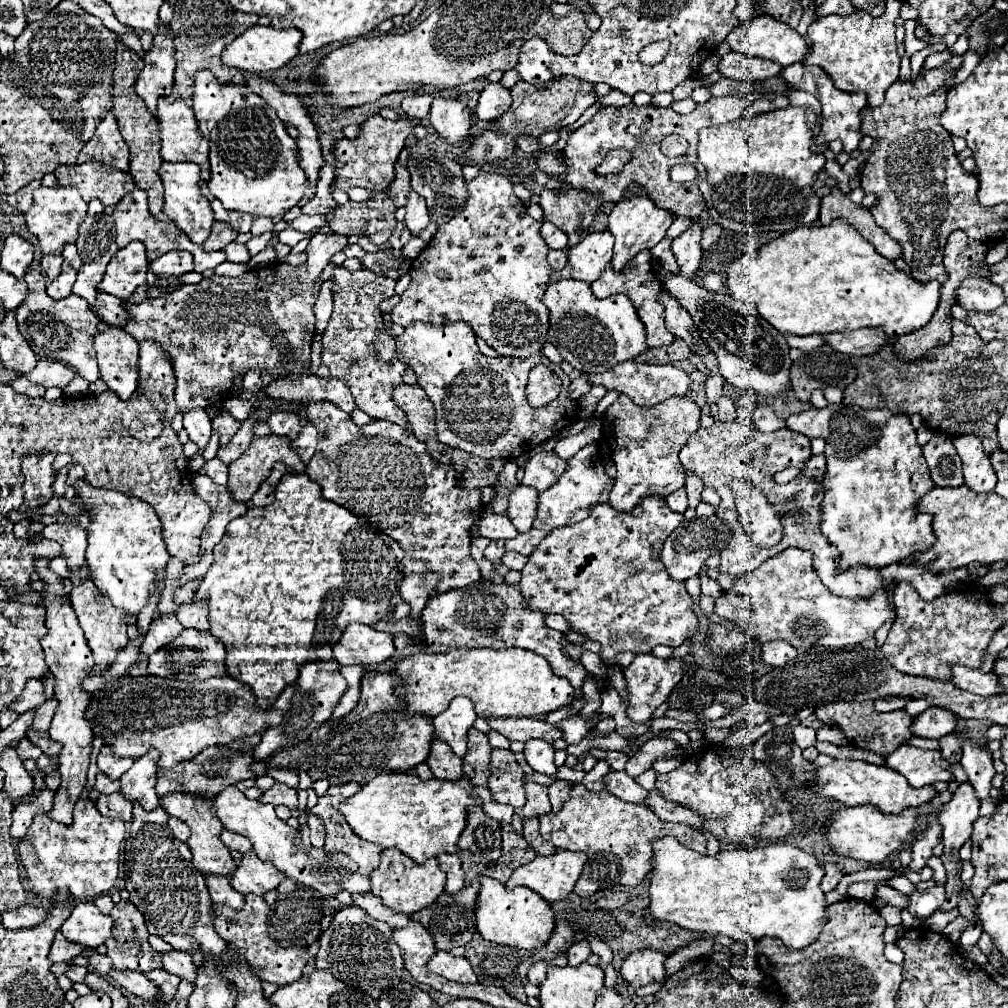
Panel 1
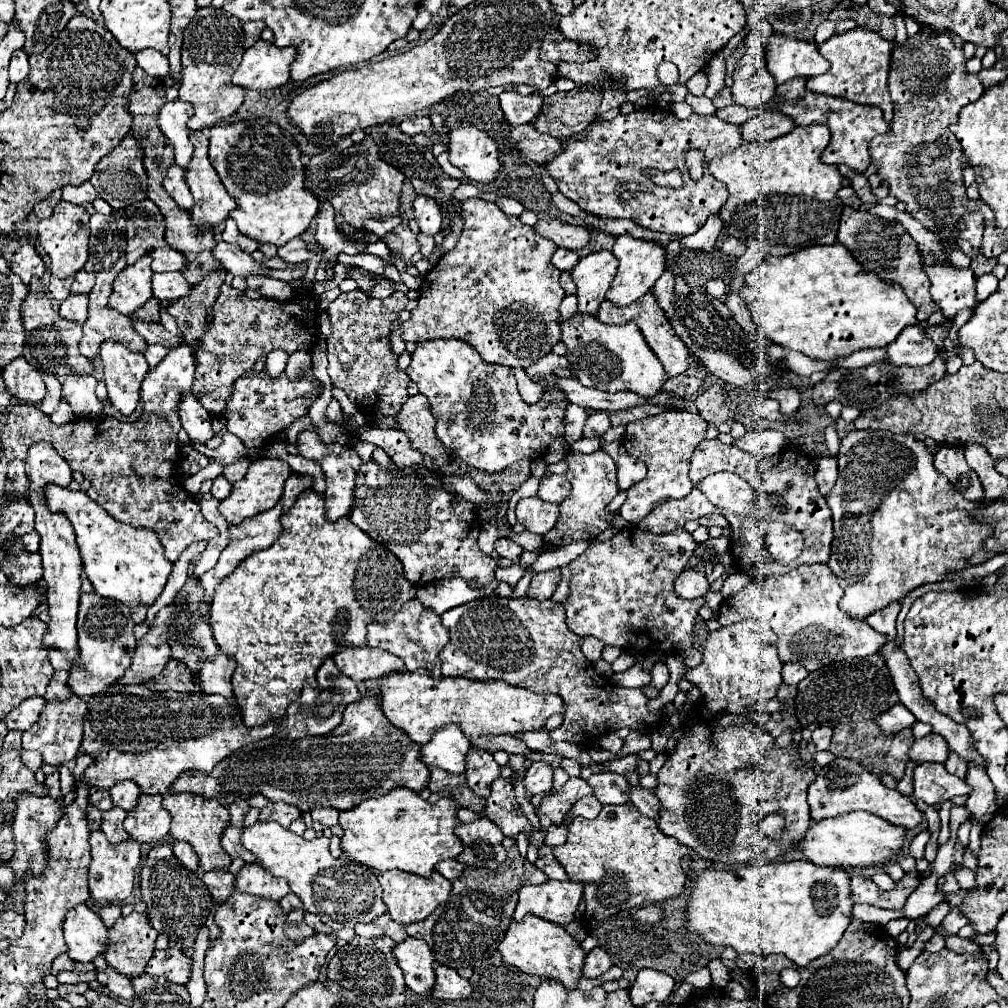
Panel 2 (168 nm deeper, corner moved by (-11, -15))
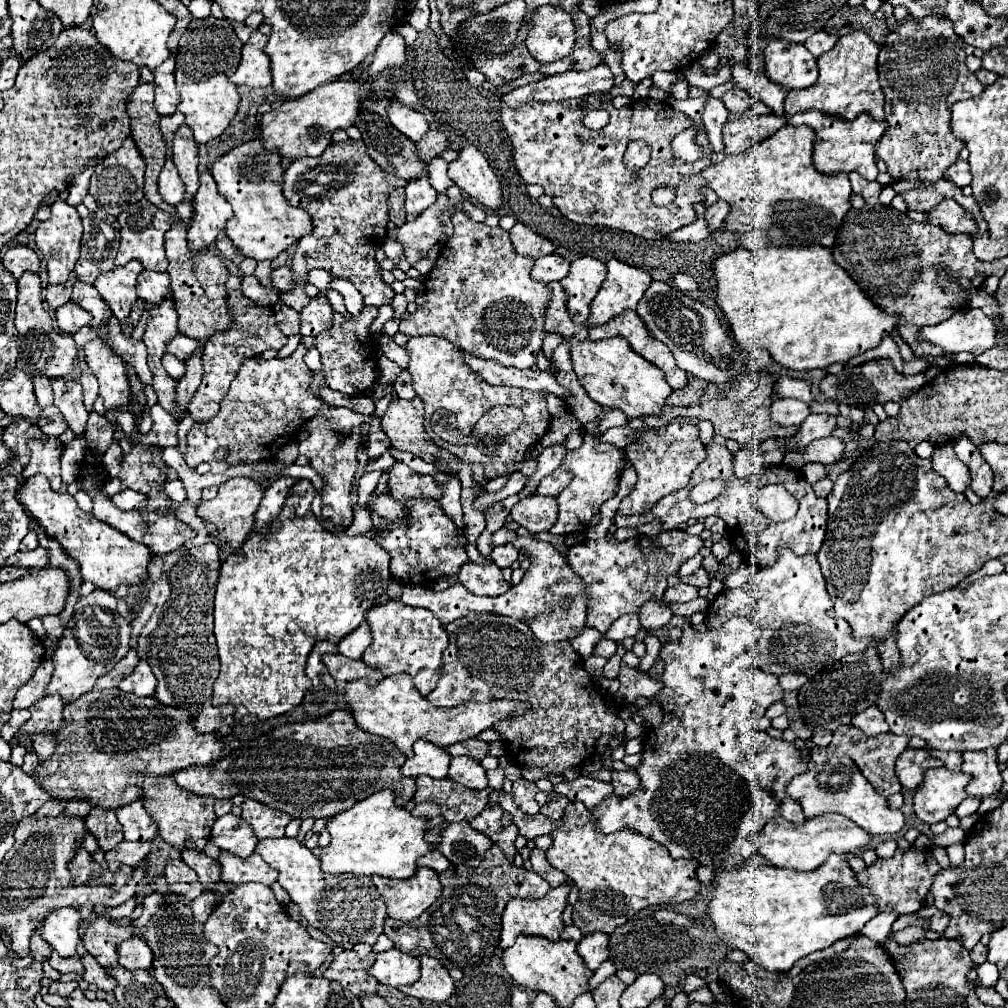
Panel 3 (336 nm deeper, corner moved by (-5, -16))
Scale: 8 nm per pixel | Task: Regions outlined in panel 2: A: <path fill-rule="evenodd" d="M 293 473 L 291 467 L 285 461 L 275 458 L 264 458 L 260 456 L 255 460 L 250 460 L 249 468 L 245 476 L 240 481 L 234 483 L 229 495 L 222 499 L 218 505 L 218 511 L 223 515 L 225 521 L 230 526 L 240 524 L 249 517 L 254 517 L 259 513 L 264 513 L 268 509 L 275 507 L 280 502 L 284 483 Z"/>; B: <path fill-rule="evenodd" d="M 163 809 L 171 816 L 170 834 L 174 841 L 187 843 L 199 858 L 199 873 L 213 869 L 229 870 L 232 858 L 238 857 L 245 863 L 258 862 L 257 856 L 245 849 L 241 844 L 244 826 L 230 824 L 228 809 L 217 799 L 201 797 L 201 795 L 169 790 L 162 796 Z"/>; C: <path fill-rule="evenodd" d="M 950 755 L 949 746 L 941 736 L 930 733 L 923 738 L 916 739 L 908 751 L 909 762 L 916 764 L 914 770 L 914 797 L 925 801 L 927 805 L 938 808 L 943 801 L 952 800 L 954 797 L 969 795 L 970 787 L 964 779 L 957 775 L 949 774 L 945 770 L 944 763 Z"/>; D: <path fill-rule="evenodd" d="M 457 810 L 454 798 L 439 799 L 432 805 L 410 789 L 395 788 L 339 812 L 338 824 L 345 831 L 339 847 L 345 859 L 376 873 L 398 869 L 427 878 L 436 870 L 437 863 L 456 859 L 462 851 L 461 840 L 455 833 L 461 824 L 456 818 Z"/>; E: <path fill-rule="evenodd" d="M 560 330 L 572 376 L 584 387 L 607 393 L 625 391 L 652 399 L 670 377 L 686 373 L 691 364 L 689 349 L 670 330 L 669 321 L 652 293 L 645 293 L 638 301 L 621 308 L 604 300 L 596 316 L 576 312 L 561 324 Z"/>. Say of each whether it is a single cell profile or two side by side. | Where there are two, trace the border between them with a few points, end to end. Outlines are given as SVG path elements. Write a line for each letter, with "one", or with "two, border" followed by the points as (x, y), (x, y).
A: one
B: two, border (230, 824), (222, 831), (219, 841), (222, 848), (232, 857)
C: two, border (943, 764), (927, 761), (916, 765)
D: one
E: two, border (595, 316), (606, 324), (620, 325), (628, 321), (633, 322), (649, 349), (670, 376)

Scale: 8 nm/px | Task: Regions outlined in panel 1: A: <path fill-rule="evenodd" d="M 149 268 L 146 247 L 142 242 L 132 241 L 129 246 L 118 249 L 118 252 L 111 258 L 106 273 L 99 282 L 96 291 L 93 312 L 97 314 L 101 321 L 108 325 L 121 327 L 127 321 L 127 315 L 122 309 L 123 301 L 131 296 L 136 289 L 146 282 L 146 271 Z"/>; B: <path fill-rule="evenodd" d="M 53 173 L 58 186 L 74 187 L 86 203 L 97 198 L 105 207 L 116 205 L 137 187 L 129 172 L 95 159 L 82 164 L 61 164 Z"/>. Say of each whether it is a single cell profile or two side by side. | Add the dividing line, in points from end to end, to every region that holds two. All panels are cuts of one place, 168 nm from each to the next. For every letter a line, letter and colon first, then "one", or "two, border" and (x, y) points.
A: two, border (97, 291), (105, 291), (122, 301)
B: one

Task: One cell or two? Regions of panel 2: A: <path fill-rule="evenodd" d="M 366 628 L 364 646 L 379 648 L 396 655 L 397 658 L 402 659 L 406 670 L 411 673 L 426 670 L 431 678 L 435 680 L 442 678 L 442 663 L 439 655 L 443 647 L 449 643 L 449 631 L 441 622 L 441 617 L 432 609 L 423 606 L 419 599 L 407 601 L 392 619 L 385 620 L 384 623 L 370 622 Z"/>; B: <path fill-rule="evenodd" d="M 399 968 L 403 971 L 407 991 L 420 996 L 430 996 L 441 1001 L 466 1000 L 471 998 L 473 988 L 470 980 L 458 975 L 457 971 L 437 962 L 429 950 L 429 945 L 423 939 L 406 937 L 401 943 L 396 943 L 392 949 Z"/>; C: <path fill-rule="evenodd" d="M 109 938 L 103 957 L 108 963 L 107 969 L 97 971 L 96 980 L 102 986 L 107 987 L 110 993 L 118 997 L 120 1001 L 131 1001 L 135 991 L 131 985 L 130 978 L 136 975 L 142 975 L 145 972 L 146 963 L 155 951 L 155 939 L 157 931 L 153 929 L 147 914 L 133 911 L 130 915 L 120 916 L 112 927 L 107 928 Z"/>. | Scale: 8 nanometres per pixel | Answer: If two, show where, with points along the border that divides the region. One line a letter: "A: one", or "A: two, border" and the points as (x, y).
A: one
B: two, border (435, 960), (432, 963), (434, 980), (429, 991), (430, 995)
C: two, border (109, 966), (120, 972), (130, 977)

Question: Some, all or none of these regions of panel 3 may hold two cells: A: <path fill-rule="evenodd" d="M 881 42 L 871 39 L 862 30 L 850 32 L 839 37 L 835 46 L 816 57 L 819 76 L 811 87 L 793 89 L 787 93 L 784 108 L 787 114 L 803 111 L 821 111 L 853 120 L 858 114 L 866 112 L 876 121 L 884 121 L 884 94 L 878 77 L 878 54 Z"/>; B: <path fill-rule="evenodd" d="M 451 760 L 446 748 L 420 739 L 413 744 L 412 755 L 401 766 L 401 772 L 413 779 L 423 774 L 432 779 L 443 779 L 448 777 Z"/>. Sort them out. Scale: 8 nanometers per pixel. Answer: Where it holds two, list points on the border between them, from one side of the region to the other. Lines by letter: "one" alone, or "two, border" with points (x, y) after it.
A: one
B: one

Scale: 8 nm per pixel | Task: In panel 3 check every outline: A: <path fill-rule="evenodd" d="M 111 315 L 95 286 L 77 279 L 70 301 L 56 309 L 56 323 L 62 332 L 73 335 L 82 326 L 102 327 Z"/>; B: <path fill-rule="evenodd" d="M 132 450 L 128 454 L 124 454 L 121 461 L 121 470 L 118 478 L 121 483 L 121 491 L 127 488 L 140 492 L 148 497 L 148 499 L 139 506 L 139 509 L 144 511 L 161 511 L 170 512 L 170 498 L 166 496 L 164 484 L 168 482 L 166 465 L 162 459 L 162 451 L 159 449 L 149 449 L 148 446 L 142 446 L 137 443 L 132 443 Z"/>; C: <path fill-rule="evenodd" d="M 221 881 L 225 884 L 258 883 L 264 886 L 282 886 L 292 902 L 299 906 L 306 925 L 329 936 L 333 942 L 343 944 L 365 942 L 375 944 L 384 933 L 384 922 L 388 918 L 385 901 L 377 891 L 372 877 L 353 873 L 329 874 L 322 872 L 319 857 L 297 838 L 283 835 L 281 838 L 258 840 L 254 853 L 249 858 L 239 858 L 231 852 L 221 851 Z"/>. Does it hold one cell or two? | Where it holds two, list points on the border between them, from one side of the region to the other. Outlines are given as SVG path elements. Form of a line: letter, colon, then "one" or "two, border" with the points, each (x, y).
A: two, border (70, 301), (74, 301), (91, 315), (90, 324)
B: one
C: two, border (254, 853), (257, 853), (278, 873), (277, 883)

